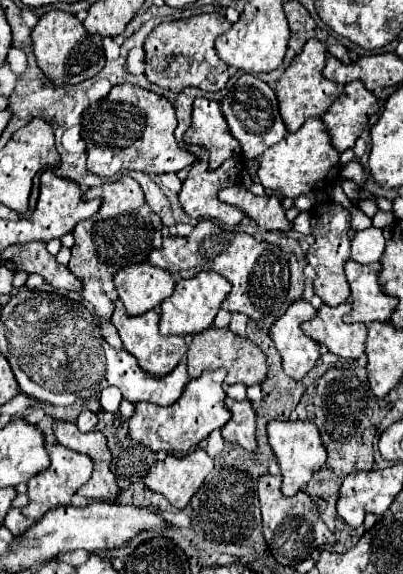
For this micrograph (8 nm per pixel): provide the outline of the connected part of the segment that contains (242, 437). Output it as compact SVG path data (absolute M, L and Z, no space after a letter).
M233 401L229 411L233 413L231 421L221 429L221 435L229 443L241 445L245 451L255 451L255 411L249 401Z

